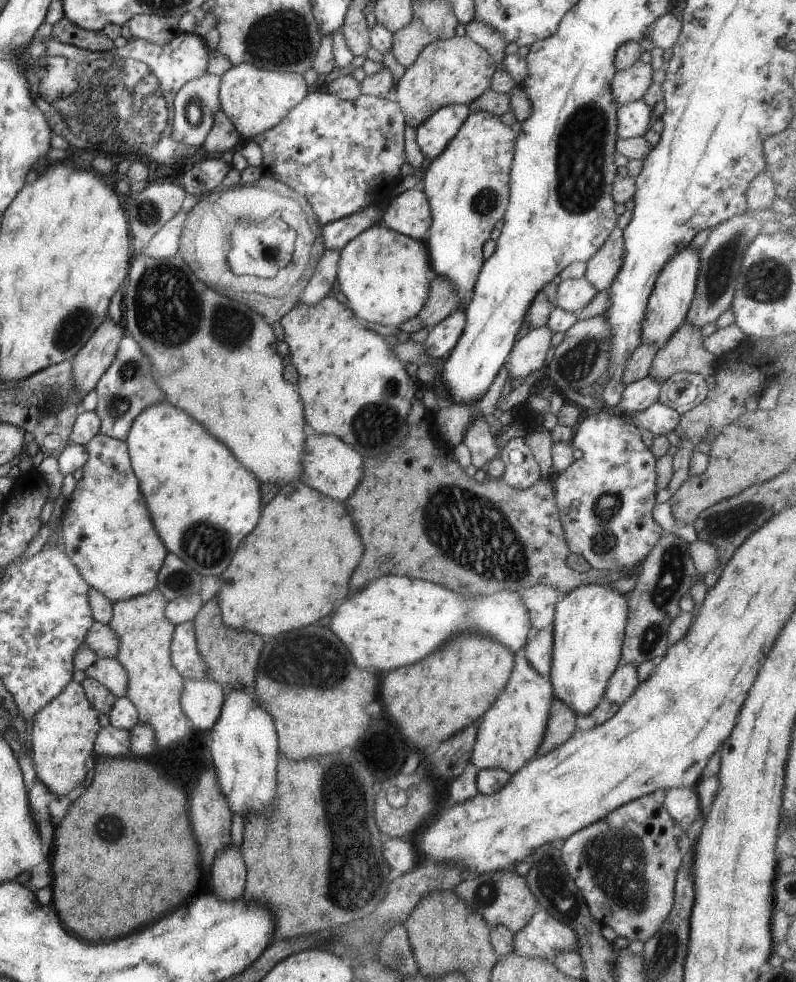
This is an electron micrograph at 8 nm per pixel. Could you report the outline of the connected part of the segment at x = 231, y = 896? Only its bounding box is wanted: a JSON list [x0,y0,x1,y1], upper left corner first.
[209,842,246,901]

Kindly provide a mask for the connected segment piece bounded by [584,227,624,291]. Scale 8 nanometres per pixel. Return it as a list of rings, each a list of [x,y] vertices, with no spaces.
[[[613,228],[605,242],[586,260],[584,277],[600,291],[608,288],[622,263],[622,230]]]

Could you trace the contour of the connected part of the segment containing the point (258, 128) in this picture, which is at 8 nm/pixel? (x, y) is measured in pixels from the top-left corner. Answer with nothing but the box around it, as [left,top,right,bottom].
[218,63,309,141]

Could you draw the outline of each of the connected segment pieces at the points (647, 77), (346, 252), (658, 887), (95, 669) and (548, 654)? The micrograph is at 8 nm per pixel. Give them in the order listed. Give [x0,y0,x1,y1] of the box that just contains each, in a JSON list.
[[610,59,653,106],[336,220,431,326],[560,793,691,943],[84,657,126,697],[522,630,552,677]]

